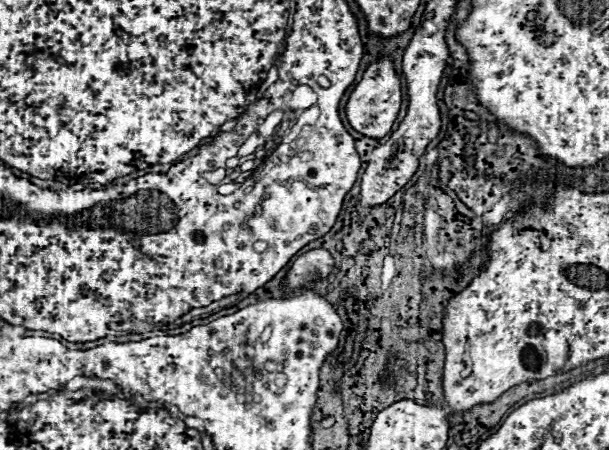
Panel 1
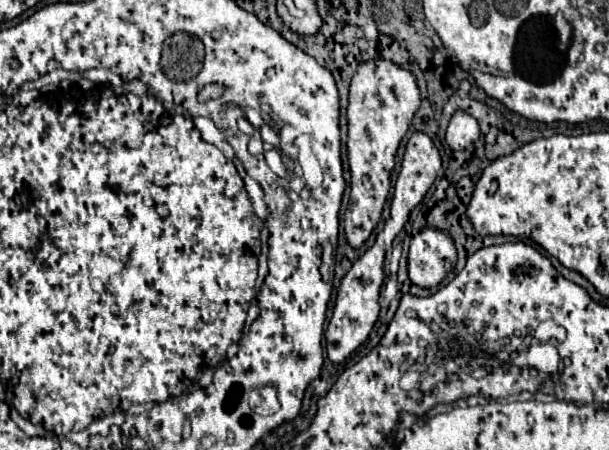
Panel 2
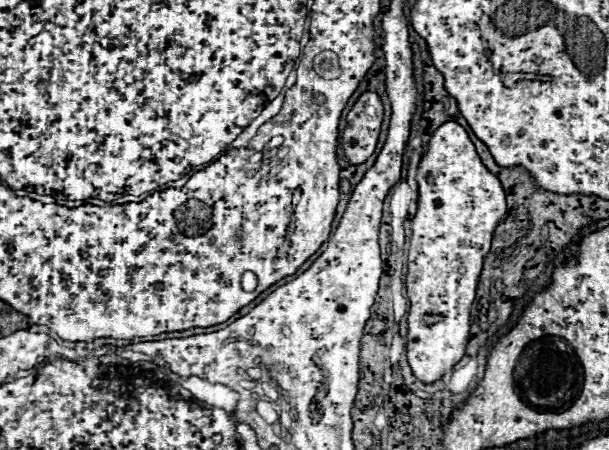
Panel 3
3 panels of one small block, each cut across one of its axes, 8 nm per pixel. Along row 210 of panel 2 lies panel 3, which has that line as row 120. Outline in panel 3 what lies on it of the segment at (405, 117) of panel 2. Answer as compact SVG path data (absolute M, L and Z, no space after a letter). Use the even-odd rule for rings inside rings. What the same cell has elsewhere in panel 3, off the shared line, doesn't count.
M364 92L352 110L346 116L346 130L342 136L344 158L350 164L362 164L370 158L376 148L380 124L382 124L384 108L380 96L376 92Z

